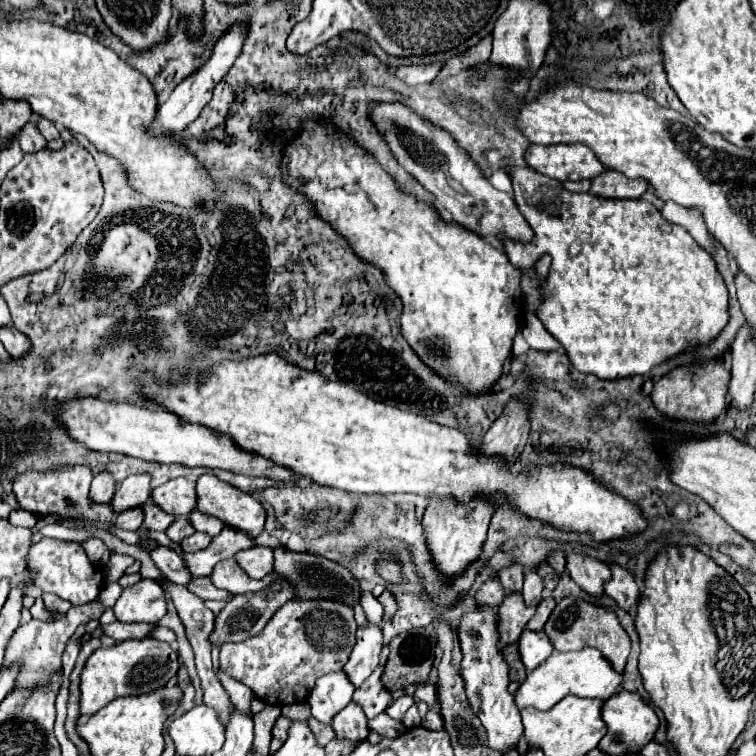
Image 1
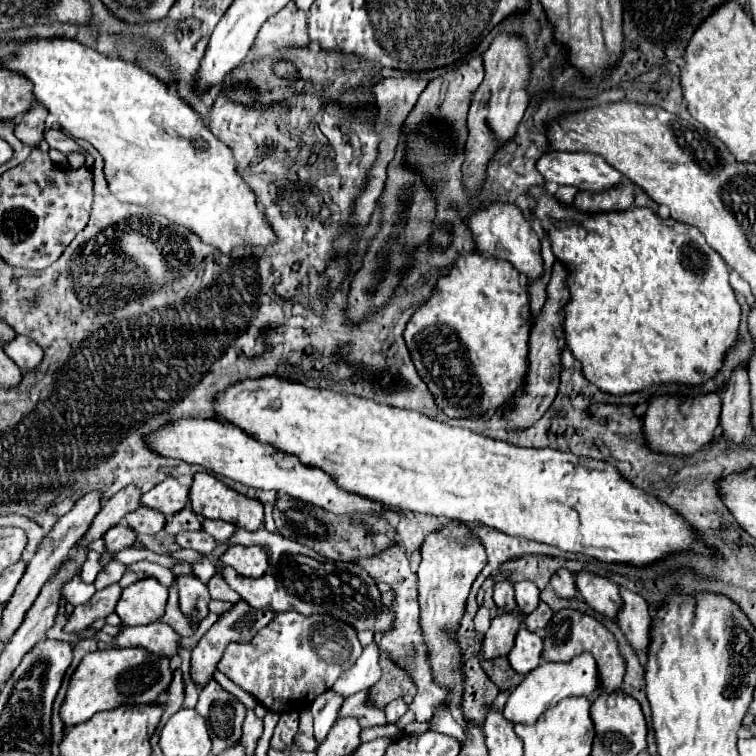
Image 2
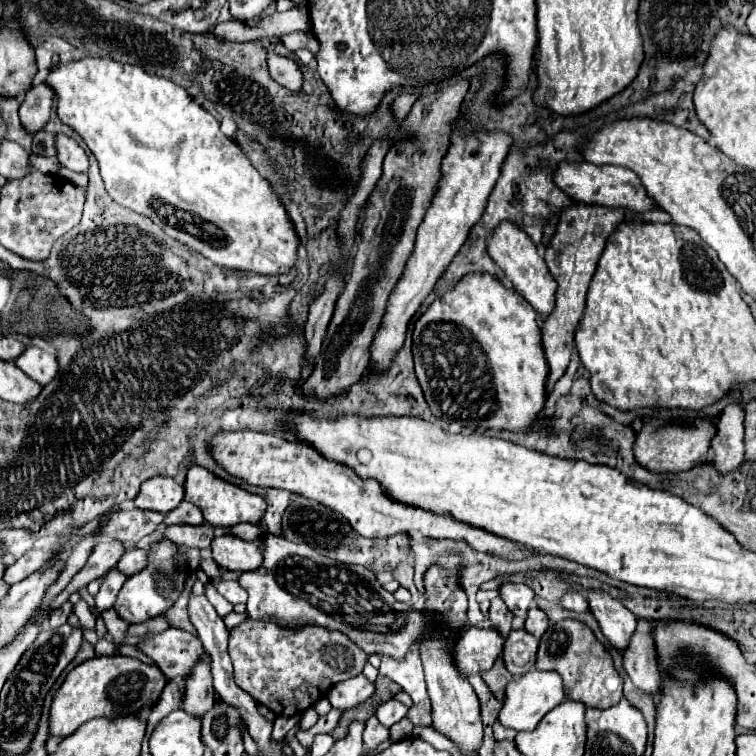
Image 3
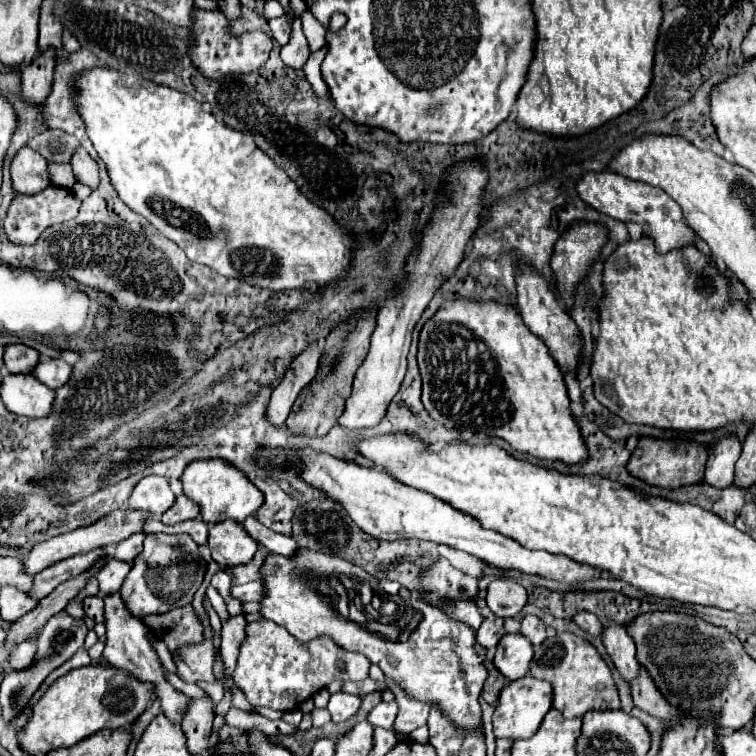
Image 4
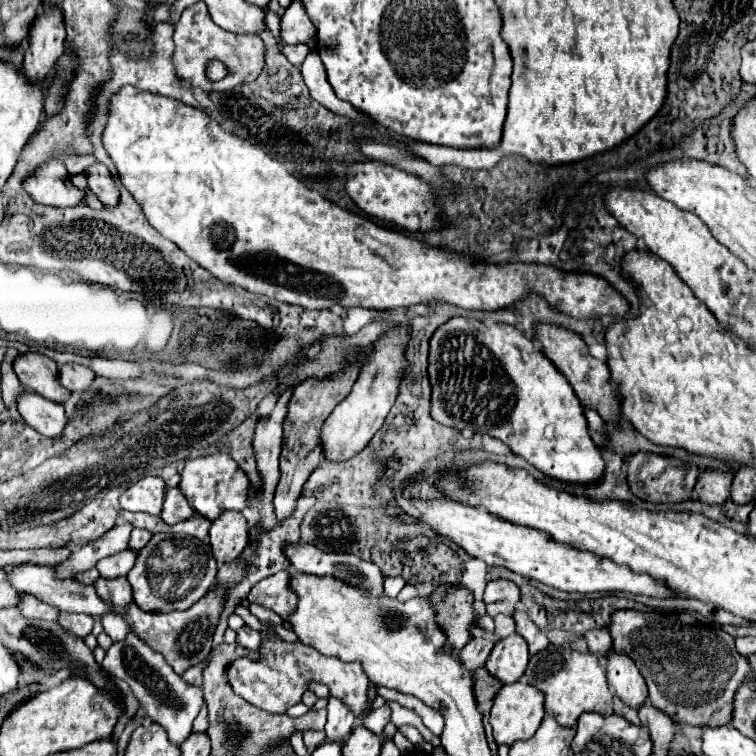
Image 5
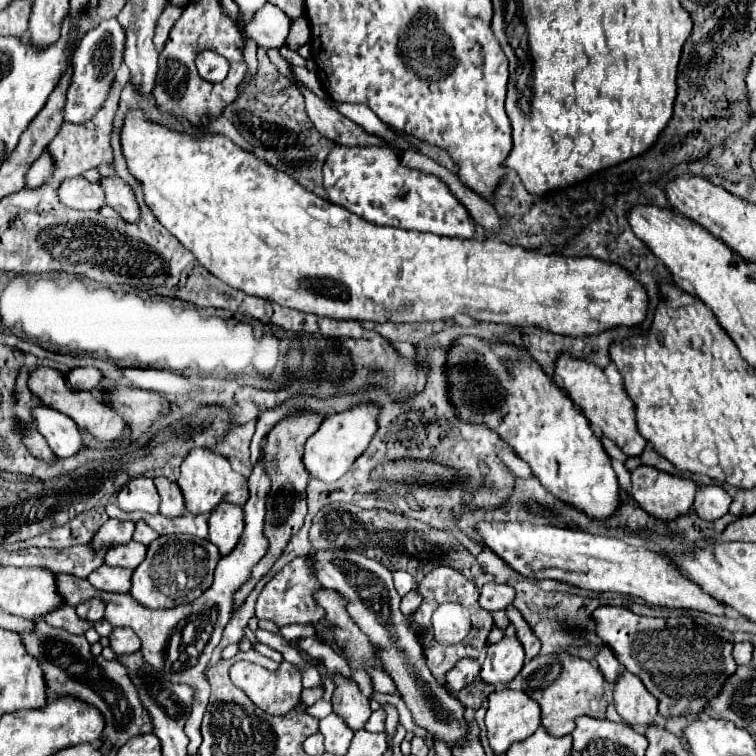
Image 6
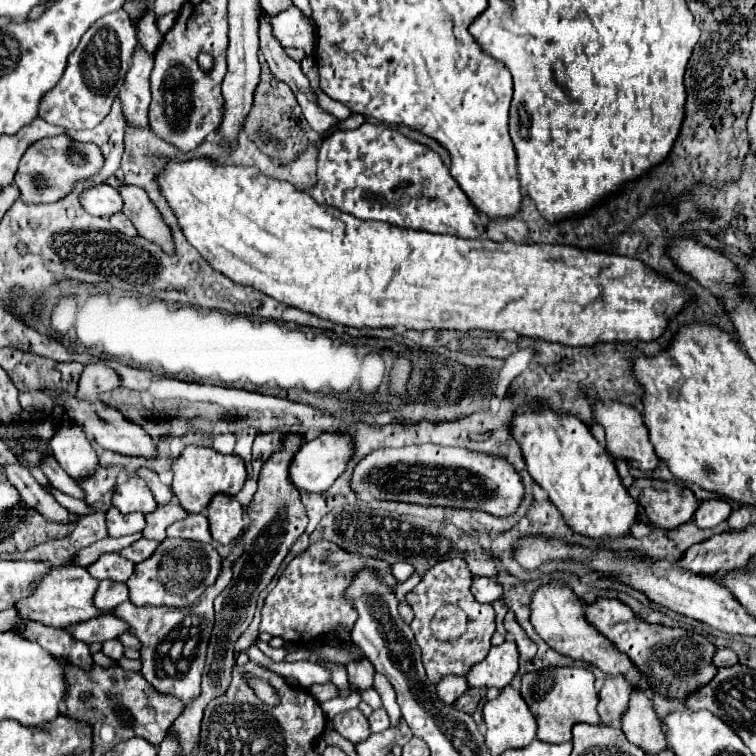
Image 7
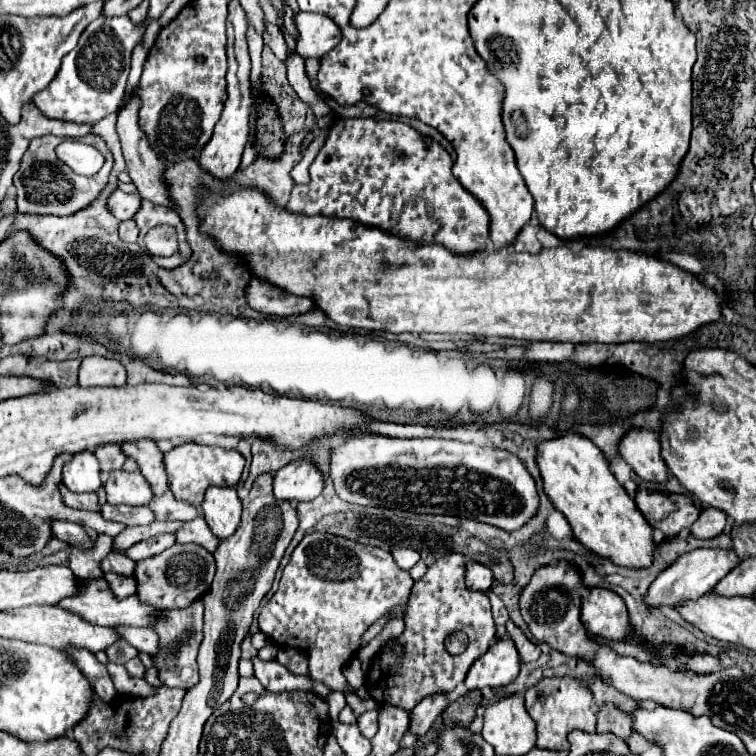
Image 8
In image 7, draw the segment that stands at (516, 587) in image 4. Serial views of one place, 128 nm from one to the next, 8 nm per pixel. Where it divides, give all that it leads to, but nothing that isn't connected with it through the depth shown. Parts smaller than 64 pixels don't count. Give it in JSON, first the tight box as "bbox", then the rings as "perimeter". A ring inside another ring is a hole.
{"bbox":[472,576,502,604],"perimeter":[[[478,576],[472,582],[472,594],[478,602],[488,602],[490,604],[490,602],[502,598],[502,586],[488,576]]]}

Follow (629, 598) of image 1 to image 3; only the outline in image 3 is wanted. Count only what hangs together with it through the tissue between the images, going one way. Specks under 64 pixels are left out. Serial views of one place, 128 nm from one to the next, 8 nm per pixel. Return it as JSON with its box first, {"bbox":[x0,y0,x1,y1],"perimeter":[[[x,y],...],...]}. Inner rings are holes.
{"bbox":[624,620,662,698],"perimeter":[[[638,620],[636,634],[624,652],[624,670],[646,696],[656,698],[662,692],[662,676],[652,646],[652,624],[648,620]]]}

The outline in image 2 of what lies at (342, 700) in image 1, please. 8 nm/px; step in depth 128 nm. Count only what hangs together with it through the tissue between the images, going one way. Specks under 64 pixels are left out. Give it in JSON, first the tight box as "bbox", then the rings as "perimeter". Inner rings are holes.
{"bbox":[310,690,342,744],"perimeter":[[[326,690],[324,694],[320,694],[320,698],[316,698],[316,702],[312,702],[310,710],[314,714],[314,738],[318,744],[326,740],[332,724],[336,722],[340,704],[342,698],[338,698],[338,694],[332,690]]]}

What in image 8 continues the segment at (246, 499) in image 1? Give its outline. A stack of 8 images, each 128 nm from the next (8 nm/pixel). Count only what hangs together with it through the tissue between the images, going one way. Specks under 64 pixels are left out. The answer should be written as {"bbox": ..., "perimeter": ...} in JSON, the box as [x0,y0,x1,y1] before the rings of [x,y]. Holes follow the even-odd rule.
{"bbox":[164,442,244,506],"perimeter":[[[186,442],[166,452],[164,464],[166,464],[166,474],[168,474],[172,494],[184,502],[200,506],[208,486],[236,486],[236,482],[242,476],[244,456],[236,450],[226,450],[220,446],[204,446],[196,442]]]}

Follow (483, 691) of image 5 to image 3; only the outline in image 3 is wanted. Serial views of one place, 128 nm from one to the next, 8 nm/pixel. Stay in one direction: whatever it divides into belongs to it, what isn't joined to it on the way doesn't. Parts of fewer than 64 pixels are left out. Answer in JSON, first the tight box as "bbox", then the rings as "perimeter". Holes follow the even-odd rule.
{"bbox":[480,658,512,700],"perimeter":[[[498,658],[498,660],[494,662],[494,668],[492,668],[490,672],[484,672],[484,674],[480,674],[480,676],[482,676],[482,680],[488,684],[492,696],[494,696],[496,700],[504,700],[504,688],[506,688],[506,684],[512,680],[512,674],[508,674],[508,670],[506,670],[502,658]]]}

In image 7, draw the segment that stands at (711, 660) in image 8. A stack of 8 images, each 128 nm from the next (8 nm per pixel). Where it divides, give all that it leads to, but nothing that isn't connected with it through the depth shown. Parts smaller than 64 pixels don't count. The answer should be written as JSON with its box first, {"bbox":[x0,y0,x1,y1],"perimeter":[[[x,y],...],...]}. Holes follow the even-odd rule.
{"bbox":[712,648,738,668],"perimeter":[[[724,648],[724,650],[718,650],[718,652],[714,654],[712,662],[714,662],[716,668],[720,668],[720,666],[734,666],[734,664],[738,662],[738,658],[736,658],[736,654],[734,654],[732,650]]]}

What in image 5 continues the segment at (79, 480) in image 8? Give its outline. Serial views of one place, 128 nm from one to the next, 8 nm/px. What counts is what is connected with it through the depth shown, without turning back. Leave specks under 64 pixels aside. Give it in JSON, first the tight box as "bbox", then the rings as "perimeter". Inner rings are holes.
{"bbox":[18,392,68,438],"perimeter":[[[26,392],[18,398],[18,412],[22,414],[28,426],[32,426],[36,432],[48,438],[62,436],[68,424],[68,416],[62,404],[50,402],[32,392]]]}

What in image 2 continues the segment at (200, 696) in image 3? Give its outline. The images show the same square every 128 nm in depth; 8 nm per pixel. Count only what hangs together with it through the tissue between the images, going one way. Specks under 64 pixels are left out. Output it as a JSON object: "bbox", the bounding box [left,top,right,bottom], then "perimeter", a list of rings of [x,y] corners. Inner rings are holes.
{"bbox":[190,602,274,688],"perimeter":[[[238,602],[230,612],[224,612],[220,620],[204,634],[204,638],[196,644],[192,650],[192,660],[190,660],[190,676],[198,688],[204,688],[210,680],[214,680],[214,674],[218,670],[218,662],[230,642],[248,642],[260,628],[264,628],[274,616],[268,614],[268,610],[252,610],[248,602]]]}

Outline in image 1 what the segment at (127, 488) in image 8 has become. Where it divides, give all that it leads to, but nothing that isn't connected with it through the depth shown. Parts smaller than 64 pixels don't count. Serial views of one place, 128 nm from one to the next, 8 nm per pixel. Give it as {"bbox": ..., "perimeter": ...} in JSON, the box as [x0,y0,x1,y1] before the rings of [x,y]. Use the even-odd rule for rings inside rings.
{"bbox":[150,478,196,516],"perimeter":[[[186,478],[168,480],[166,484],[152,488],[150,500],[172,516],[186,516],[196,504],[194,482],[188,482]]]}

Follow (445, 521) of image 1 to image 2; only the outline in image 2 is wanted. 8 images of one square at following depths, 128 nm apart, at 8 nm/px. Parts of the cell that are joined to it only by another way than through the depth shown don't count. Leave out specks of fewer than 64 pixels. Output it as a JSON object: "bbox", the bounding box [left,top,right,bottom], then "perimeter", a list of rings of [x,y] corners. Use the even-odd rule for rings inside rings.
{"bbox":[418,522,486,710],"perimeter":[[[450,522],[440,532],[426,536],[422,544],[422,562],[418,568],[418,604],[420,604],[420,628],[422,638],[428,648],[428,662],[434,674],[434,682],[446,690],[446,706],[462,710],[464,702],[464,656],[458,646],[458,628],[466,610],[466,598],[470,586],[476,580],[478,572],[486,564],[486,552],[480,540],[468,532],[466,524]]]}

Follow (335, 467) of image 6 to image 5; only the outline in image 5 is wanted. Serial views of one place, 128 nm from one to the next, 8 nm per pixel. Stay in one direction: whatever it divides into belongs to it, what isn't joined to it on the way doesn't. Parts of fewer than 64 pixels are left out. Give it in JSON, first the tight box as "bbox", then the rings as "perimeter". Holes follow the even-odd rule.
{"bbox":[320,328,408,462],"perimeter":[[[396,328],[394,332],[388,332],[384,338],[380,338],[376,350],[370,352],[370,362],[362,368],[352,392],[334,408],[334,412],[324,422],[320,430],[320,444],[324,458],[328,458],[330,462],[350,460],[352,456],[356,456],[356,452],[364,450],[372,436],[382,428],[384,418],[388,416],[396,400],[402,370],[408,366],[402,356],[406,340],[408,328]]]}

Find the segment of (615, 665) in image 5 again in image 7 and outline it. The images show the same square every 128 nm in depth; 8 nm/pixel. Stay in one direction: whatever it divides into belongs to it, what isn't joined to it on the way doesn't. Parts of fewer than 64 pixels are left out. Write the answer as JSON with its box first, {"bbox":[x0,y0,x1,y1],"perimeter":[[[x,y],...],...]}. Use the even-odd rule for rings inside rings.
{"bbox":[622,692,666,754],"perimeter":[[[632,692],[628,714],[622,718],[622,732],[628,742],[636,744],[646,754],[660,754],[666,750],[662,724],[652,710],[648,692]]]}

